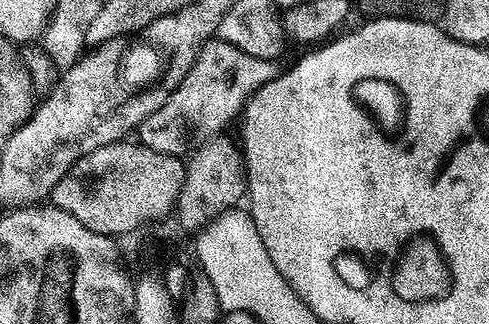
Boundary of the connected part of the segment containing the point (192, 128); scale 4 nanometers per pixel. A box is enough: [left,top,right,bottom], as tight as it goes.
[139,42,277,155]

